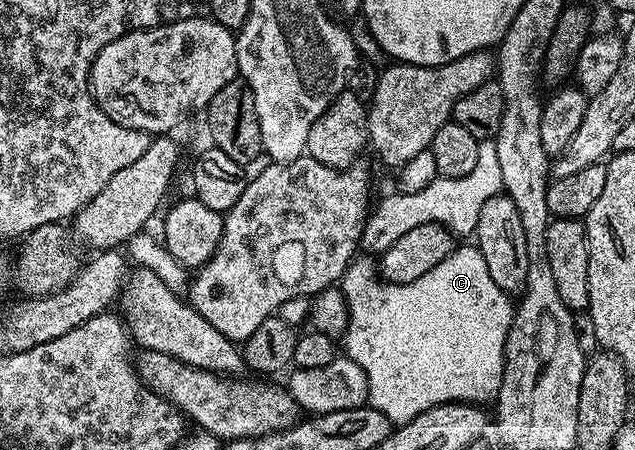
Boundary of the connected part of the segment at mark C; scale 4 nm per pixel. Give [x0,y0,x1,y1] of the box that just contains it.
[340,244,516,426]

